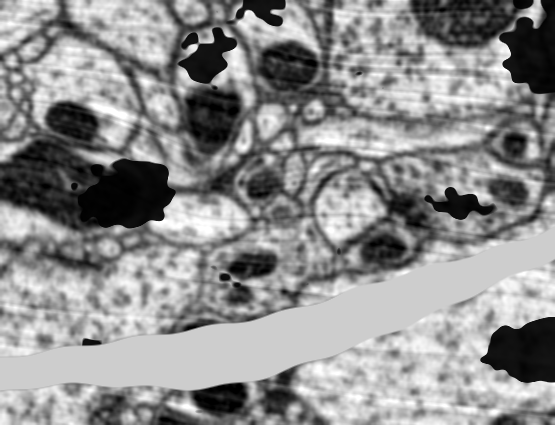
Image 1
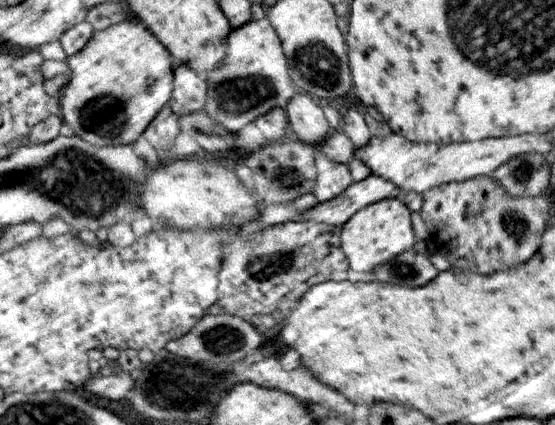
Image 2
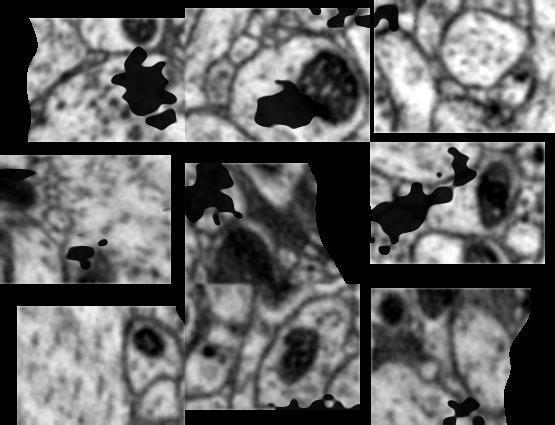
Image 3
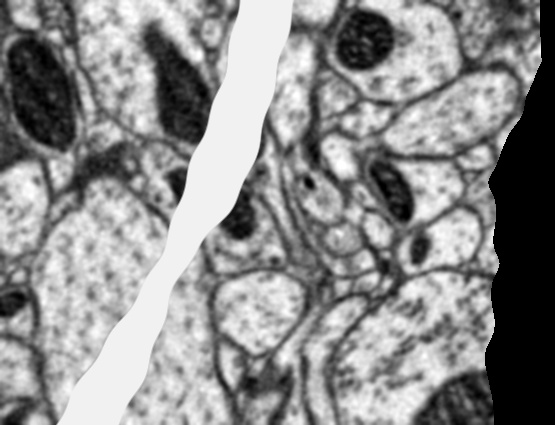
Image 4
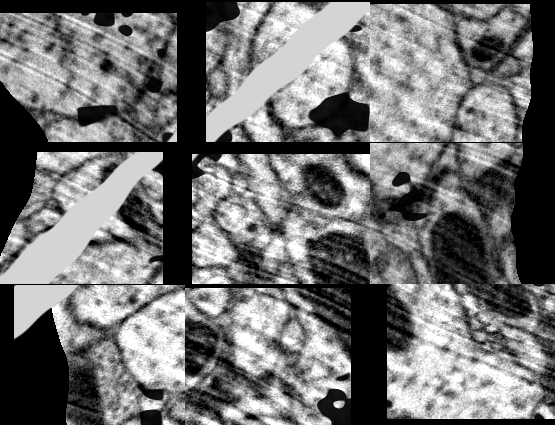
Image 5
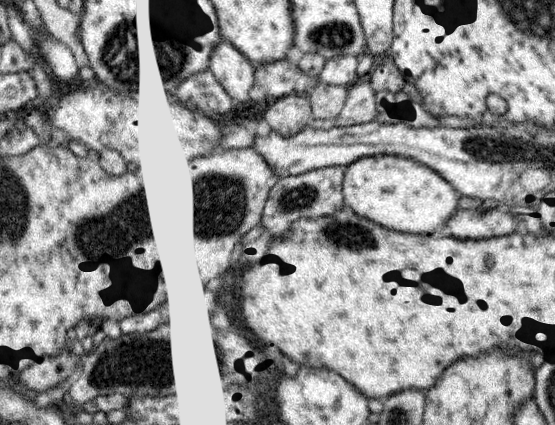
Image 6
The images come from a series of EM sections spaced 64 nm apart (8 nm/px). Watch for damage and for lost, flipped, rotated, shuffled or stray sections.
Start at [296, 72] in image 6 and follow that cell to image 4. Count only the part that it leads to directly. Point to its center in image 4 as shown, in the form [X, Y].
[339, 157]

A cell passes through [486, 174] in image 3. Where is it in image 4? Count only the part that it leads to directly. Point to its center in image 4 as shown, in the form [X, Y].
[407, 194]

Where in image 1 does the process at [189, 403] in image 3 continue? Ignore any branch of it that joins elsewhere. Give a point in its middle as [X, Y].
[296, 174]

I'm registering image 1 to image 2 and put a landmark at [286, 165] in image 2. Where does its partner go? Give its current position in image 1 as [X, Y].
[255, 173]

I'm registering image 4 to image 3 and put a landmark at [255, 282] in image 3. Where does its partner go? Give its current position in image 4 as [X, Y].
[35, 101]

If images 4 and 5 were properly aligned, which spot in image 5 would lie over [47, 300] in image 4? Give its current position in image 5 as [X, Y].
[447, 58]

